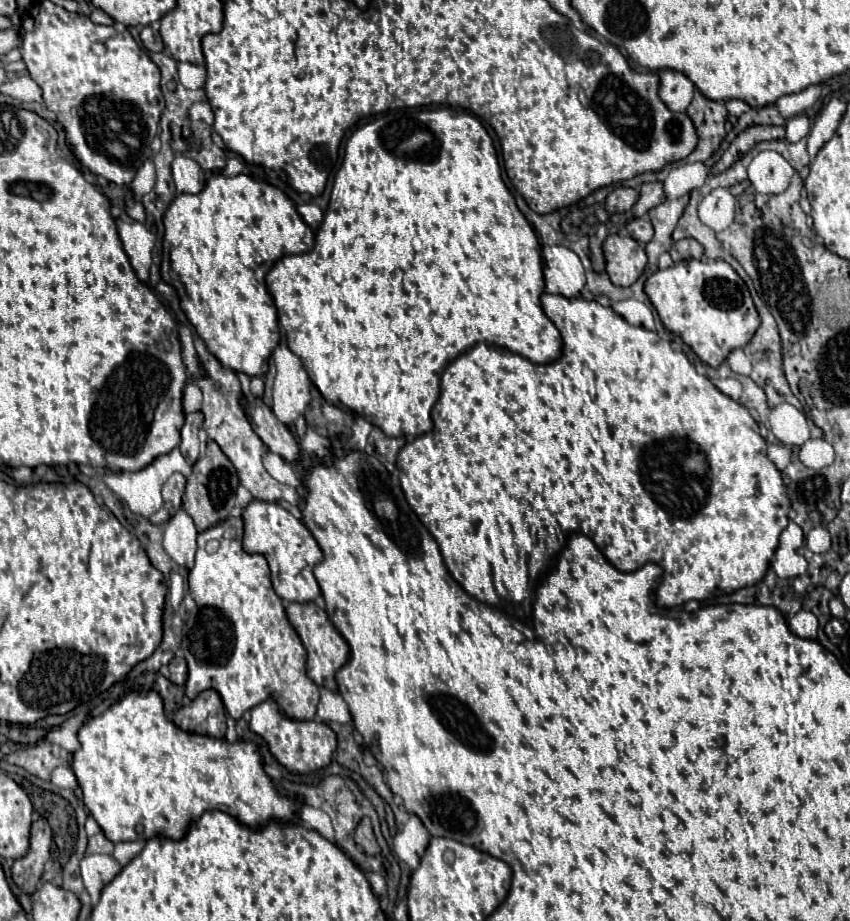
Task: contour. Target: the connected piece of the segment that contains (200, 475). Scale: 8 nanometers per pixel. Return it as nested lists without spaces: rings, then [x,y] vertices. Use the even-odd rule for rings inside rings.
[[[215,441],[207,443],[205,455],[195,461],[191,467],[191,475],[187,477],[187,487],[183,495],[183,509],[193,519],[197,531],[205,531],[207,527],[219,523],[219,519],[227,519],[235,505],[235,487],[239,487],[239,477],[233,463],[223,455]]]

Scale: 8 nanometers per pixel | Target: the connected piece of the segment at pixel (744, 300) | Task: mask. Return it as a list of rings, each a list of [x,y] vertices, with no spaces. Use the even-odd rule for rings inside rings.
[[[685,259],[667,269],[655,271],[647,277],[643,287],[657,309],[661,323],[673,335],[679,335],[683,343],[711,367],[719,367],[733,349],[745,347],[751,341],[755,327],[759,327],[759,315],[747,285],[725,261],[703,263],[697,259]]]

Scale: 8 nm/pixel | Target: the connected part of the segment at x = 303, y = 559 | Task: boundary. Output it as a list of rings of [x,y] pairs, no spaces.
[[[263,501],[249,503],[247,509],[243,511],[243,521],[245,521],[243,547],[249,553],[265,555],[271,567],[271,581],[275,593],[287,603],[315,601],[321,595],[321,589],[313,577],[313,567],[323,559],[323,551],[319,549],[311,531],[277,503]]]

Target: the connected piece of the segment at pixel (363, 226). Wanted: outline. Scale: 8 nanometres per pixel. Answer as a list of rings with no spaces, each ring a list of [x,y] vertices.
[[[395,109],[387,111],[375,121],[359,127],[345,145],[345,159],[335,177],[333,193],[325,219],[317,231],[315,247],[311,253],[289,255],[275,263],[267,273],[267,287],[275,299],[279,311],[279,323],[287,333],[289,349],[301,359],[315,387],[321,391],[325,401],[337,405],[343,403],[359,417],[371,417],[371,423],[389,437],[413,435],[419,437],[433,429],[431,409],[439,399],[439,381],[443,369],[461,353],[471,349],[475,343],[487,343],[517,353],[533,363],[551,363],[561,357],[563,339],[551,319],[541,307],[541,293],[545,291],[543,265],[541,265],[541,243],[535,237],[535,229],[517,209],[513,195],[501,179],[501,169],[493,141],[485,127],[467,111],[457,113],[455,109]]]

